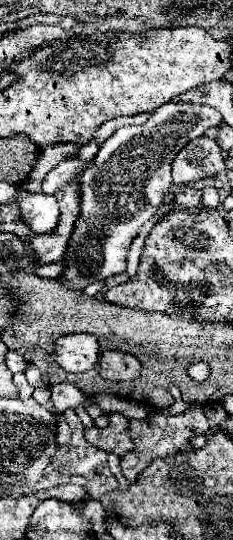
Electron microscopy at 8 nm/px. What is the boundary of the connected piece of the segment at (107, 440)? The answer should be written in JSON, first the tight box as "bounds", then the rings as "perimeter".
{"bounds":[86,413,132,457],"perimeter":[[[110,413],[108,427],[104,427],[104,429],[100,429],[100,427],[86,429],[86,437],[98,449],[122,457],[124,453],[128,453],[128,449],[132,449],[132,441],[124,433],[126,427],[128,427],[128,419],[124,415]]]}

